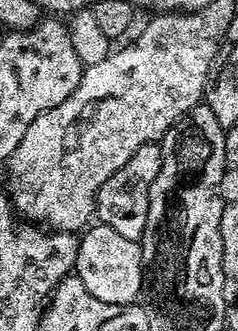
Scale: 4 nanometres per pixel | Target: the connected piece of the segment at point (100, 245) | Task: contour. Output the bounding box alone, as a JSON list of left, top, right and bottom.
[74,222,144,306]

